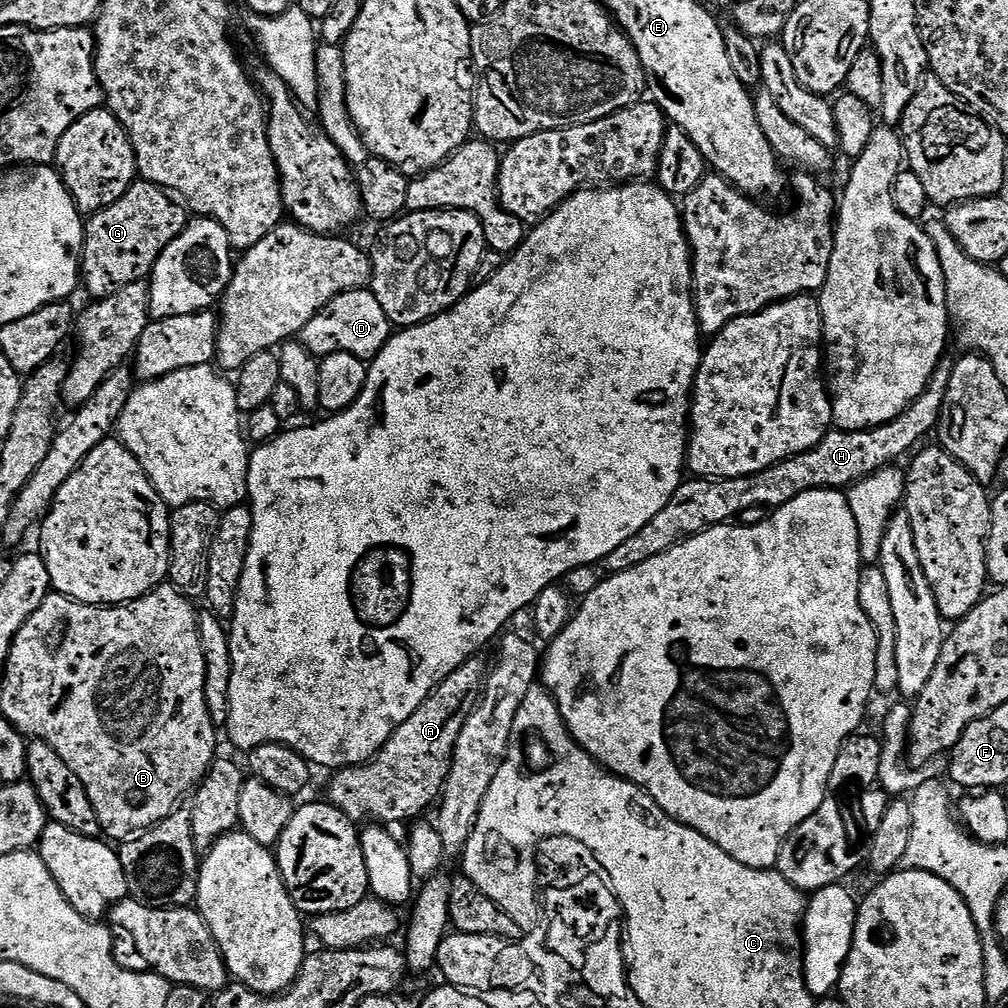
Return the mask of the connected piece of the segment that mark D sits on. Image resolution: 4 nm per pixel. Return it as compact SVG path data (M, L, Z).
M371 290L342 292L300 331L298 340L312 356L323 358L335 352L354 354L358 359L368 362L384 348L384 343L393 335L394 325L386 318L386 310L378 306Z

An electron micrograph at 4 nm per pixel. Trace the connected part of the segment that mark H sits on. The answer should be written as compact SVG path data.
M951 359L941 360L924 393L889 424L880 424L877 428L863 428L857 432L829 430L820 439L818 446L792 456L789 460L778 462L758 474L729 480L685 479L670 498L670 502L666 502L666 506L662 506L662 510L658 510L658 514L654 514L654 518L646 522L642 530L638 530L638 534L630 534L630 538L626 538L626 542L622 542L618 550L610 550L610 554L606 554L602 561L603 571L615 574L630 570L634 566L642 566L646 558L654 558L674 545L681 544L689 536L697 536L699 532L706 531L707 528L735 521L751 508L775 510L798 498L798 494L806 494L819 488L844 490L880 468L895 465L900 462L896 460L902 459L904 455L907 457L921 443L919 440L923 436L928 436L931 432L933 435L937 431L946 390L950 386L952 365Z

